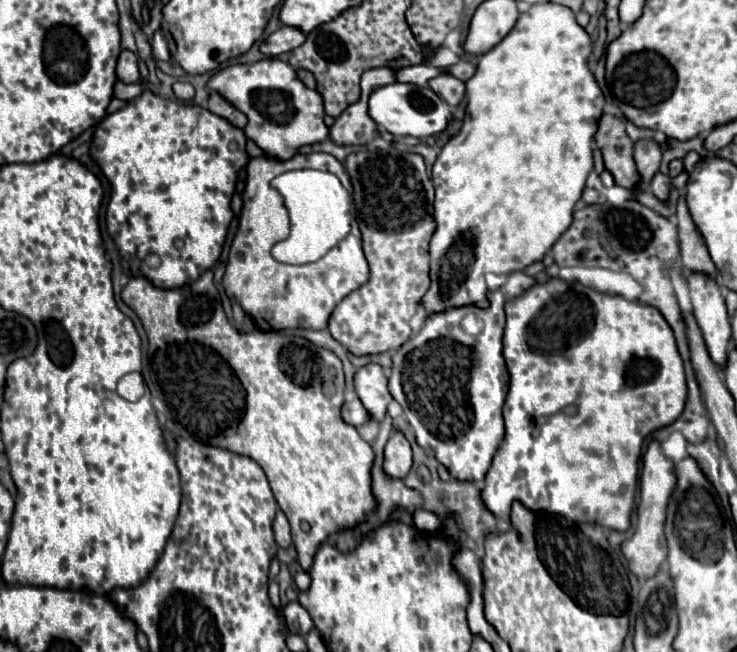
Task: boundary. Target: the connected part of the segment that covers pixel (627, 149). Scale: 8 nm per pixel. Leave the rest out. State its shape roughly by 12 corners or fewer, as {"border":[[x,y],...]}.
{"border":[[602,114],[594,142],[614,184],[638,188],[624,120]]}

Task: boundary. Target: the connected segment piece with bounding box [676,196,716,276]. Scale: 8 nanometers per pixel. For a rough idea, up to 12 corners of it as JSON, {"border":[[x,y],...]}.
{"border":[[684,196],[678,200],[680,258],[688,272],[716,276]]}

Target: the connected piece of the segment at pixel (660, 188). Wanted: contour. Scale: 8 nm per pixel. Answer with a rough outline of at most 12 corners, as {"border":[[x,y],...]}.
{"border":[[656,172],[650,190],[656,198],[666,200],[670,176]]}

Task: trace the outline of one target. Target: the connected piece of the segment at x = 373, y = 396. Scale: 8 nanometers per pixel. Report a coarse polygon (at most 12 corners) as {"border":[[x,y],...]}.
{"border":[[380,364],[354,374],[354,388],[374,420],[392,400]]}

